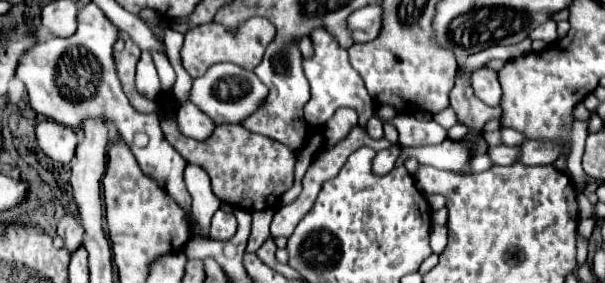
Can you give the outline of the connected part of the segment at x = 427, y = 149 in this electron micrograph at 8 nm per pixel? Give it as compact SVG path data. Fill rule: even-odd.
M445 140L435 146L421 146L421 148L403 148L403 154L397 162L401 166L405 158L417 158L419 164L429 164L439 170L449 170L455 174L471 174L471 152L463 142Z

